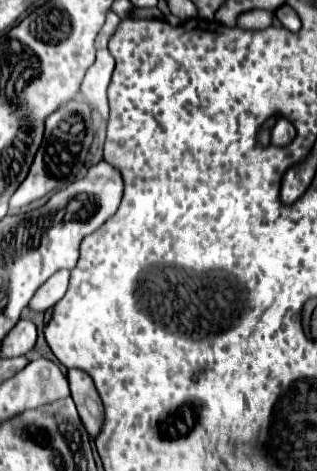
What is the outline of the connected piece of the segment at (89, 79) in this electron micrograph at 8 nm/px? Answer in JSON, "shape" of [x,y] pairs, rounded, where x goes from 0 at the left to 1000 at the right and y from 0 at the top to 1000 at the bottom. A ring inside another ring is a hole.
{"shape":[[[312,104],[300,134],[281,142],[256,180],[256,197],[268,202],[281,223],[293,223],[293,236],[306,236],[331,257],[344,248],[338,185],[350,172],[356,142],[363,142],[363,125],[350,121],[350,113],[338,104]]]}

